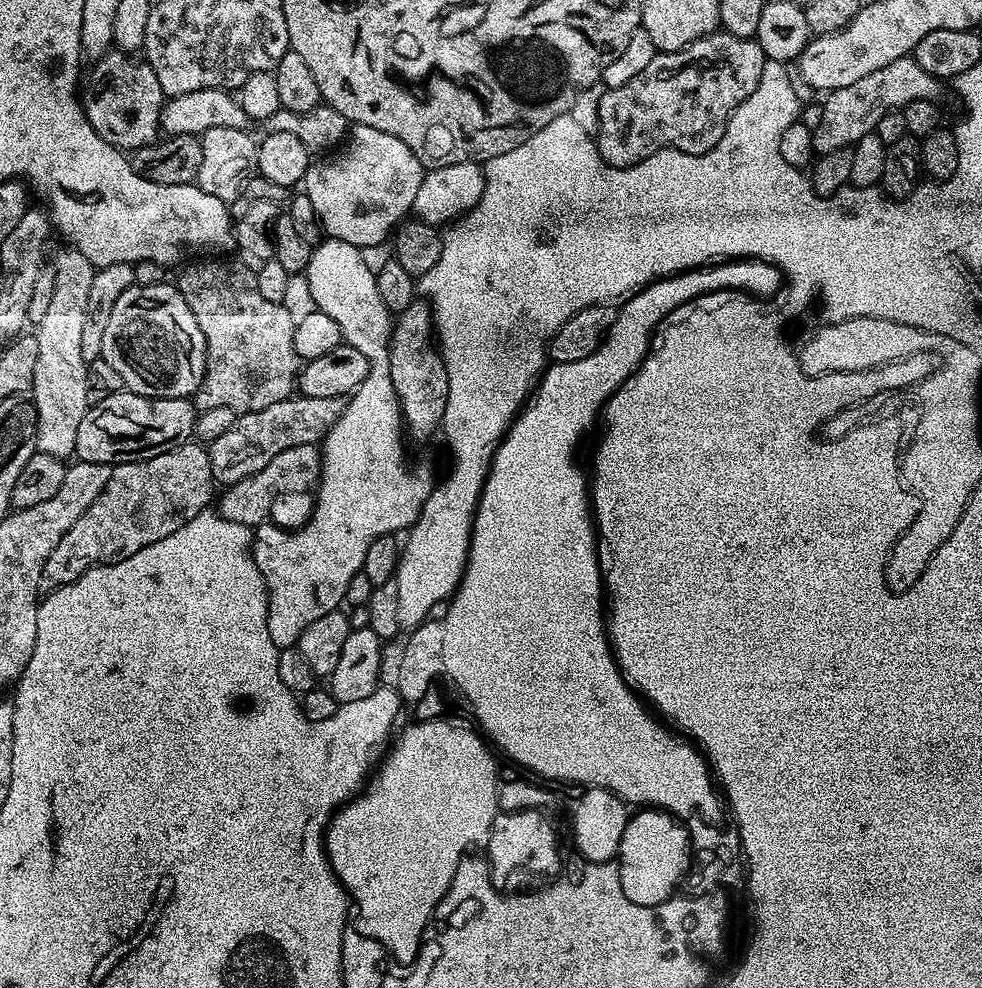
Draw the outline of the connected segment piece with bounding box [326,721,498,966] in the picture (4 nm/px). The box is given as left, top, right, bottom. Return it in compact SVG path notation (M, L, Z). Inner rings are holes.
M421 721L409 723L409 728L395 737L396 745L383 757L382 763L375 769L374 775L367 781L366 787L359 794L347 801L329 819L326 829L326 851L329 865L344 886L349 897L353 894L384 894L388 890L388 906L396 906L396 910L378 910L378 900L368 902L372 918L384 918L372 924L354 924L366 938L374 938L374 942L382 942L385 953L392 956L403 966L415 964L420 945L426 936L430 921L436 916L438 902L446 894L450 882L454 878L454 870L458 870L458 862L469 855L466 846L468 838L460 830L454 834L446 834L442 840L442 824L436 822L438 812L442 810L442 792L444 786L456 796L460 788L476 784L478 780L486 782L486 774L498 774L497 757L485 739L477 741L470 734L460 732L456 726L445 723L423 725Z

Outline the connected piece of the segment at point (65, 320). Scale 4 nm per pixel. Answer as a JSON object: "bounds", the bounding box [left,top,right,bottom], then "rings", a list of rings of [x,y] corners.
{"bounds":[31,246,96,458],"rings":[[[64,246],[51,265],[54,270],[54,294],[46,315],[35,329],[38,342],[38,366],[34,366],[31,395],[36,406],[36,450],[51,456],[68,458],[76,451],[78,422],[88,413],[89,361],[82,358],[82,326],[90,302],[90,285],[96,268],[78,249]]]}

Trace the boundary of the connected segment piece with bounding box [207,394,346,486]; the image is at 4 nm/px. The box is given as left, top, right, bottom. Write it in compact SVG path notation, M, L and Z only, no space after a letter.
M293 394L287 400L274 402L274 406L266 406L266 410L239 413L230 430L207 445L213 481L220 486L237 484L242 478L258 474L262 466L267 466L282 450L290 450L290 446L319 445L344 413L345 403L343 396L310 398Z

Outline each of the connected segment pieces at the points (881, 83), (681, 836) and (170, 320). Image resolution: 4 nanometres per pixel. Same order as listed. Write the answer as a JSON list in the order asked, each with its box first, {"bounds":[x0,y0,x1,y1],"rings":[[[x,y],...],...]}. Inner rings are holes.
[{"bounds":[812,56,941,153],"rings":[[[903,56],[866,78],[858,78],[851,86],[842,86],[823,97],[822,124],[812,133],[812,146],[817,153],[833,152],[839,148],[852,148],[864,136],[873,135],[882,122],[885,112],[903,110],[915,100],[935,101],[940,92],[941,81],[926,74],[912,56]]]},{"bounds":[616,808,692,910],"rings":[[[649,808],[637,812],[640,813],[629,817],[619,846],[616,862],[619,881],[630,902],[656,910],[675,894],[680,879],[692,864],[692,837],[689,825],[670,812]]]},{"bounds":[100,282,208,400],"rings":[[[168,282],[158,286],[135,283],[125,290],[118,302],[114,302],[114,310],[110,310],[110,319],[106,322],[106,331],[102,333],[100,359],[118,370],[127,391],[150,396],[153,400],[195,397],[208,370],[206,342],[202,330],[198,330],[198,318],[194,318],[190,306],[186,306],[186,298],[182,298],[180,289]]]}]

